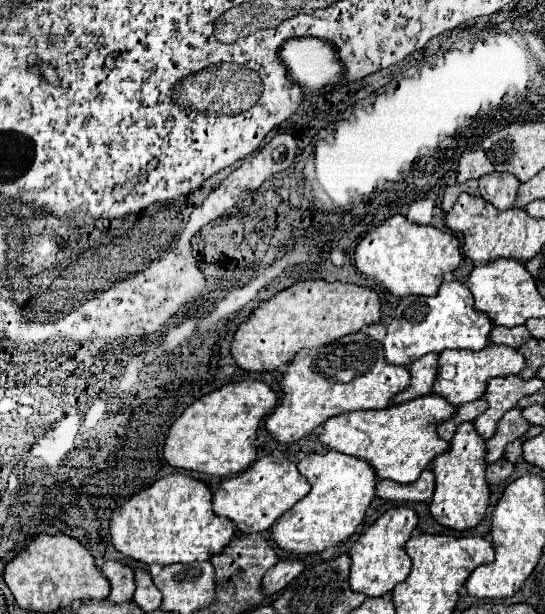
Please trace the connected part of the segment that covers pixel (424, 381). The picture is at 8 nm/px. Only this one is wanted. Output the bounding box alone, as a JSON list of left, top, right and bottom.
[393,354,439,404]

